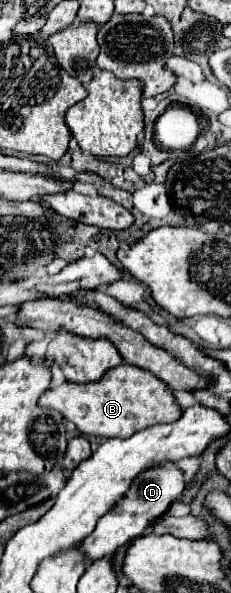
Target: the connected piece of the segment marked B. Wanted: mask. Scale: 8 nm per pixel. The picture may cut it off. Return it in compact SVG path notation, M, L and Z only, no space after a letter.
M121 364L93 384L65 382L59 388L49 388L41 396L39 404L59 410L65 420L73 420L77 424L81 434L99 438L129 438L141 428L157 422L173 422L183 414L183 408L161 378L133 364Z

